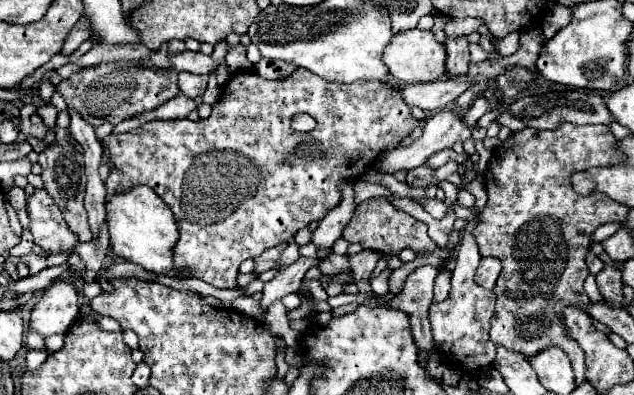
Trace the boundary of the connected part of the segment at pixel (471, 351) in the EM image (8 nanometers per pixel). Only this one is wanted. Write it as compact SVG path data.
M457 172L449 176L449 182L459 186L459 188L461 186L467 188L477 200L473 206L473 218L465 226L465 234L463 234L463 240L461 240L459 250L457 250L457 266L455 266L453 276L451 276L449 298L443 304L433 304L429 308L429 322L431 322L431 330L433 330L433 340L449 362L461 364L469 370L479 370L479 368L491 366L491 362L495 360L495 344L489 338L489 322L493 318L495 294L493 294L493 290L477 286L477 282L473 280L475 270L477 270L479 260L481 260L481 254L479 254L475 238L473 238L473 228L477 226L477 220L481 218L481 212L483 212L485 202L487 202L487 194L485 194L483 182L471 180L469 184L463 184L463 178Z

